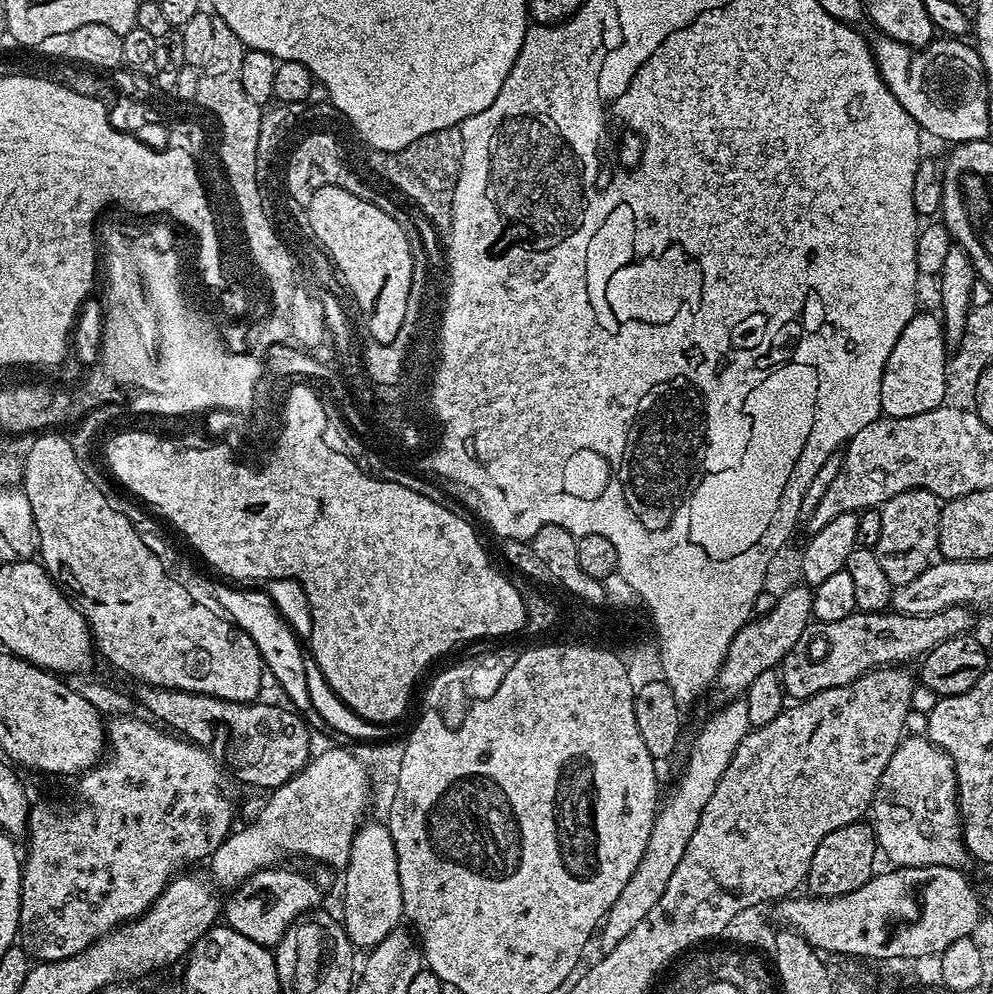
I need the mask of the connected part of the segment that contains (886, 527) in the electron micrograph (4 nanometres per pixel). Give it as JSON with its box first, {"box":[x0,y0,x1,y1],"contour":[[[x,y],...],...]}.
{"box":[874,488,941,586],"contour":[[[915,488],[890,498],[879,509],[880,533],[874,551],[878,563],[882,565],[882,571],[894,586],[914,582],[914,578],[918,578],[918,574],[922,574],[922,570],[933,563],[938,552],[936,543],[941,507],[939,496]]]}

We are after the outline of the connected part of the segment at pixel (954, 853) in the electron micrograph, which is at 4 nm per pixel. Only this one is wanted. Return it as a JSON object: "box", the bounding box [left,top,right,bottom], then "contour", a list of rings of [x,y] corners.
{"box":[872,736,970,869],"contour":[[[920,736],[901,739],[880,779],[872,807],[877,845],[895,867],[940,865],[963,869],[970,855],[963,844],[953,760],[927,737]]]}

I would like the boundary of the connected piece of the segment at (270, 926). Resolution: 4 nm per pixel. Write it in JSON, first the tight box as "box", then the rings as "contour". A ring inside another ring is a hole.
{"box":[222,866,321,946],"contour":[[[273,866],[255,872],[229,895],[232,897],[226,900],[222,908],[227,927],[238,930],[238,934],[246,934],[250,942],[274,946],[284,937],[291,924],[317,907],[315,904],[320,900],[321,886],[311,875],[303,876],[284,867]]]}

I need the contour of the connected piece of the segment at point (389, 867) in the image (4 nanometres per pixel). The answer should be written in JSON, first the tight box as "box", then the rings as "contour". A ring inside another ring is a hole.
{"box":[342,821,404,950],"contour":[[[367,821],[351,843],[350,858],[343,869],[342,923],[353,947],[368,950],[399,927],[404,918],[402,888],[398,877],[394,840],[385,823]],[[401,920],[401,922],[399,922]]]}

